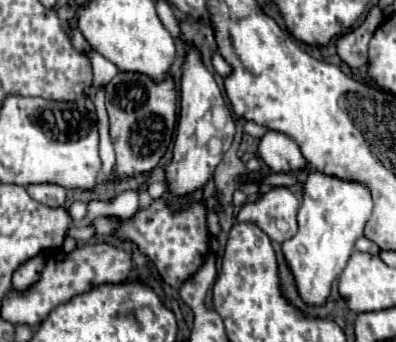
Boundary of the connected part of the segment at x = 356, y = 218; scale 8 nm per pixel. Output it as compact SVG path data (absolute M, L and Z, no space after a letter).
M317 171L309 173L303 187L303 203L297 215L299 231L281 245L289 271L295 277L299 297L307 305L321 307L327 303L333 281L345 269L355 241L363 237L363 227L371 215L371 209L373 201L365 185L341 181Z

